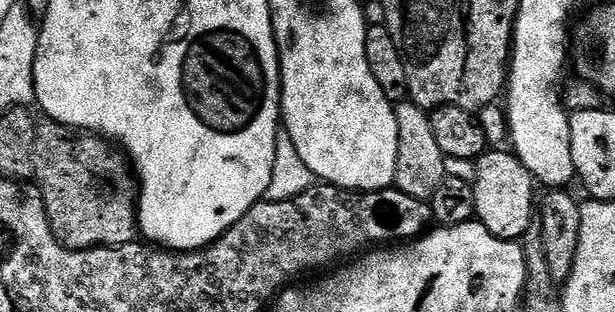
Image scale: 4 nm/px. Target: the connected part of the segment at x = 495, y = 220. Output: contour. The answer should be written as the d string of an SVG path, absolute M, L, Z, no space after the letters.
M486 151L482 157L477 158L477 174L472 174L471 177L475 191L476 220L480 221L483 227L487 227L491 235L504 241L520 242L529 225L535 220L535 182L516 153L493 152Z

